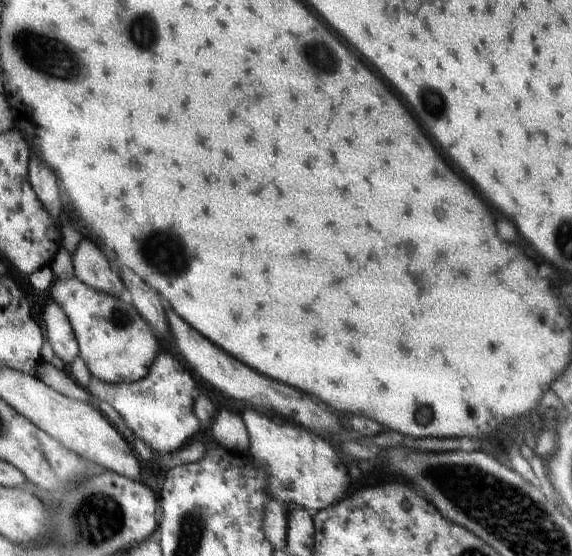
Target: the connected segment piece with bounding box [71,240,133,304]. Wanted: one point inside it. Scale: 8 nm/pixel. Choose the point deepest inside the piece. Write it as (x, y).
(91, 267)

